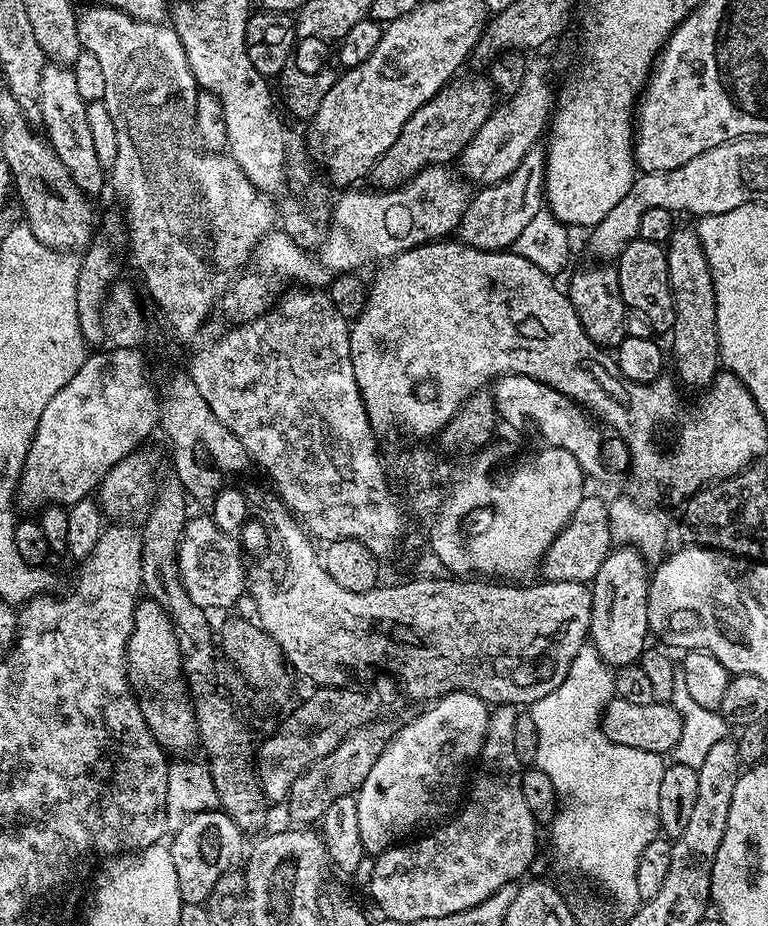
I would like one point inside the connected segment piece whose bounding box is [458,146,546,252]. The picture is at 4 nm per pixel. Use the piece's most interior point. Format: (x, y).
(493, 220)

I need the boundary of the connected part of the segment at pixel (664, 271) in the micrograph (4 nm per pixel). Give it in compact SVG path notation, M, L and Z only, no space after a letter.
M639 238L631 240L620 251L614 267L616 267L614 284L620 289L625 309L642 314L646 322L650 322L653 333L671 333L676 317L676 303L672 297L670 274L668 273L668 253L665 245Z

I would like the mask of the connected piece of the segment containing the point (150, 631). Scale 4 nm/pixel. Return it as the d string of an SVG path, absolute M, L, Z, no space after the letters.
M137 599L136 609L132 611L132 633L128 638L128 682L132 685L132 692L152 737L169 753L184 754L187 748L197 747L198 737L193 693L180 673L180 637L165 605L159 599L144 599Z

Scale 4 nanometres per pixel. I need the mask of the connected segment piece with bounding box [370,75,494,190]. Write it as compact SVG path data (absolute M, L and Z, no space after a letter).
M487 75L477 80L453 79L432 100L414 113L398 134L397 141L373 165L370 180L381 189L395 189L415 178L424 168L448 166L459 157L494 109L494 85Z

